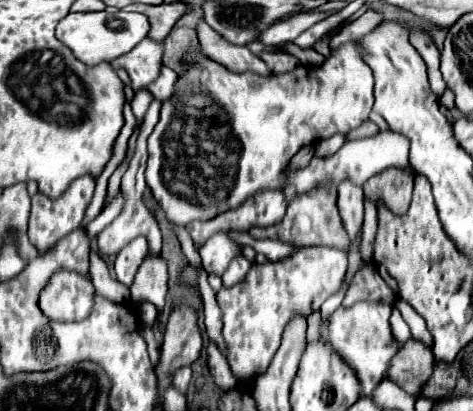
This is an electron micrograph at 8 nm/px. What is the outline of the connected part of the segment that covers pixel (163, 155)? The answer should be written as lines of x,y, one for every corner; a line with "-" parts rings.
352,42
340,44
340,48
326,58
322,68
306,70
306,66
298,64
290,72
270,76
230,72
226,66
210,60
202,52
184,54
184,64
188,66
188,72
184,72
184,76
178,80
176,94
162,102
160,120
148,138
150,156
146,184
172,224
186,226
194,220
210,220
228,208
236,208
244,202
244,198
252,196
252,192
260,192
264,188
288,188
288,200
292,200
296,194
306,192
322,182
334,180
340,184
340,180
352,180
354,184
362,186
368,178
390,166
408,166
408,138
396,132
380,131
374,138
346,142
328,158
328,164
318,164
318,158
314,158
306,168
296,170
290,176
284,174
290,158
302,146
326,140
334,134
346,134
368,118
372,110
372,70
368,64
364,64
364,60
360,60
356,44

